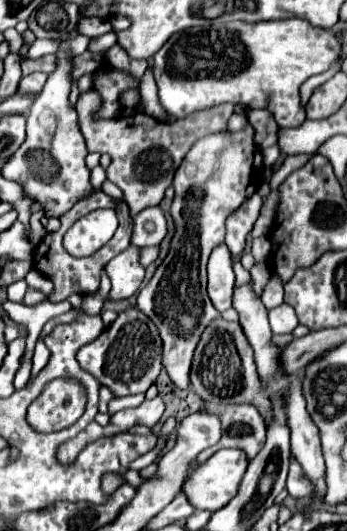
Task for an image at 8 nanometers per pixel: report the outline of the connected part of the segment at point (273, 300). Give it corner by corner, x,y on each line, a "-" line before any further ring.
270,277
268,285
266,285
264,293
262,293
264,305
266,305
268,309
274,309
274,307
278,307
278,305
280,305
280,301
278,301
278,299
282,299
282,297
284,297
284,289
282,289
282,283
278,283
278,279

